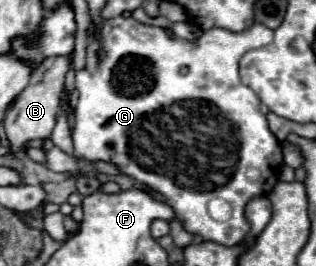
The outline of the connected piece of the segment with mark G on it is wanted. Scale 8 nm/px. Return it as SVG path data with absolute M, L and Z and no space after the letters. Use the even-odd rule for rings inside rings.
M114 17L114 19L108 19L100 31L100 39L98 41L92 41L88 43L86 47L86 67L82 71L76 73L76 93L78 93L78 103L76 103L76 109L74 109L74 127L72 127L72 141L74 141L74 153L80 155L82 159L88 159L88 161L108 161L108 163L114 163L120 173L126 173L128 177L132 177L134 181L150 187L152 191L160 193L166 203L174 209L178 221L184 225L184 229L192 235L200 235L204 241L216 241L216 243L222 243L222 245L238 245L244 235L250 231L250 223L244 215L244 207L246 203L252 199L252 197L258 197L258 195L264 195L264 193L270 193L274 183L278 181L278 169L282 169L282 145L280 141L274 137L274 133L270 131L268 127L268 121L266 121L266 115L262 113L260 109L260 99L258 95L242 85L240 81L240 75L238 75L238 61L244 53L248 53L250 49L256 49L256 47L264 47L266 43L270 43L274 37L274 31L268 29L266 25L262 23L256 23L252 25L248 31L244 33L232 33L232 31L226 31L226 29L208 29L204 31L198 41L184 41L184 39L178 39L178 37L170 37L166 29L162 27L154 27L154 25L144 25L132 17L124 19L124 17ZM182 67L188 67L188 73L180 73ZM248 169L258 169L260 177L256 181L252 181L248 177ZM214 197L220 197L220 199L226 199L230 205L232 205L232 217L224 223L220 221L214 221L210 215L208 215L208 201L214 199Z

